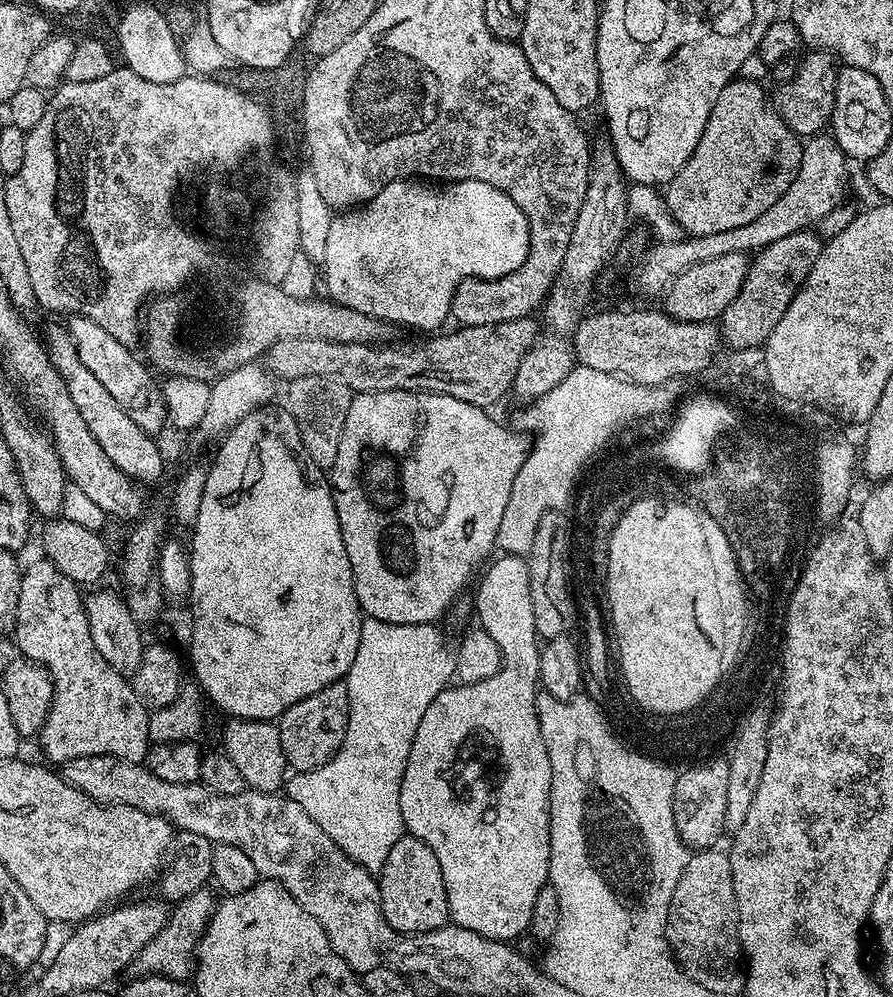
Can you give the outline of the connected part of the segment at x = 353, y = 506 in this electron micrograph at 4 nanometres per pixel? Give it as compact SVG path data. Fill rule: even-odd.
M382 390L353 395L350 410L346 414L344 433L338 442L338 458L334 458L334 466L330 470L330 483L334 506L338 510L342 542L346 546L346 558L350 558L354 590L365 617L395 624L436 624L439 616L441 619L461 599L463 592L460 591L471 582L476 567L480 563L483 565L493 555L498 526L502 526L502 513L506 510L506 502L510 502L514 478L518 478L518 470L522 470L522 462L526 462L528 457L530 440L516 432L504 432L503 426L496 424L495 418L488 415L492 414L482 414L481 408L471 407L470 402L450 400L446 394L437 392Z

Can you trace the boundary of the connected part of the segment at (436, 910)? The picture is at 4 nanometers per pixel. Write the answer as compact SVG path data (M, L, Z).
M407 834L394 842L386 866L378 873L382 914L399 932L429 932L449 923L446 886L442 882L442 866L434 858L434 850L418 838Z

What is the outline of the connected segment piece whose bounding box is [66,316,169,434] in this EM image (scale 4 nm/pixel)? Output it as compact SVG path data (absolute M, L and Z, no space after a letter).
M68 316L66 327L70 338L74 338L76 343L78 358L82 358L86 368L98 377L102 386L106 386L106 391L113 396L114 402L118 402L118 406L122 406L122 410L126 410L126 414L130 414L130 418L134 418L134 422L138 422L144 432L157 434L156 432L162 431L164 420L166 424L169 419L168 406L161 385L158 380L156 384L157 377L150 371L149 365L139 355L136 357L129 345L118 342L114 334L102 330L102 326L98 326L98 322L90 322L90 318Z

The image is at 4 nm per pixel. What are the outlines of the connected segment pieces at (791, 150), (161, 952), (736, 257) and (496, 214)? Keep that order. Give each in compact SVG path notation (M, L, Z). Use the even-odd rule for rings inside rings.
M737 78L730 81L722 94L718 94L714 110L710 110L706 130L702 130L702 138L698 138L694 154L690 154L686 166L682 166L682 170L678 170L676 177L666 185L669 213L683 226L688 236L718 234L718 230L734 230L738 226L746 226L746 222L754 222L754 218L770 210L770 206L786 194L790 182L794 182L804 145L779 111L767 104L764 87L763 83L755 80Z
M202 887L194 894L184 897L171 909L168 925L158 930L158 934L154 934L154 938L150 938L150 942L146 942L146 946L142 946L140 953L132 959L130 972L133 977L166 976L169 980L187 981L193 975L196 948L200 945L218 903L211 891L213 892L211 887Z
M722 254L720 258L710 258L706 262L698 262L690 266L672 283L663 297L663 311L675 320L707 324L719 321L724 315L726 306L738 298L742 284L746 282L750 260L745 254Z
M405 178L403 180L391 180L376 197L367 204L359 205L351 210L341 211L333 215L330 222L330 230L326 230L326 246L322 253L324 268L322 275L326 278L329 287L329 297L337 304L346 306L350 310L358 310L362 314L370 314L379 320L385 320L390 326L401 324L404 328L417 328L420 334L432 334L444 324L452 315L452 299L454 290L464 280L501 280L503 276L509 276L517 272L528 260L528 253L532 250L532 232L528 228L526 214L522 214L519 206L508 195L486 182L477 180L458 180L437 186L432 182L425 182L420 178Z

